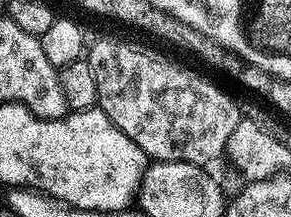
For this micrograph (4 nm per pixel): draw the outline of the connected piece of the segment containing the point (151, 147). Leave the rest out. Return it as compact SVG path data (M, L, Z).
M100 39L87 48L86 58L90 69L94 69L94 82L98 84L96 102L99 110L104 111L112 124L122 129L149 160L178 161L204 167L227 152L230 133L234 133L240 124L242 112L239 105L206 76L172 59L152 59L150 48L128 39Z

